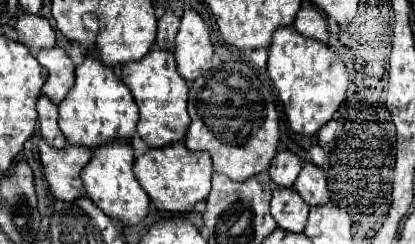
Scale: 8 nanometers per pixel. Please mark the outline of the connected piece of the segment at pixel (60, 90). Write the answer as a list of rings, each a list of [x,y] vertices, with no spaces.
[[[59,46],[41,50],[37,60],[49,72],[49,78],[43,86],[43,96],[47,96],[53,104],[59,104],[75,84],[75,66]]]

